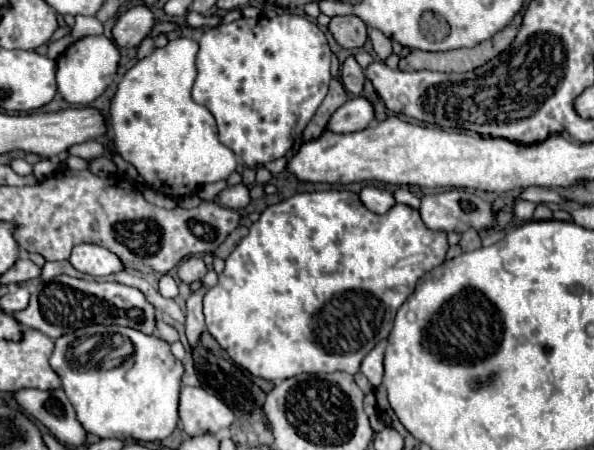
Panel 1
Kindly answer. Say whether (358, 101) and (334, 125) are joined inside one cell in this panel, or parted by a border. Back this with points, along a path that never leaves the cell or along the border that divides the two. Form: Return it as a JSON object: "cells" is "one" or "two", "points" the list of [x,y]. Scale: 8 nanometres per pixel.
{"cells":"one","points":[[334,124]]}

